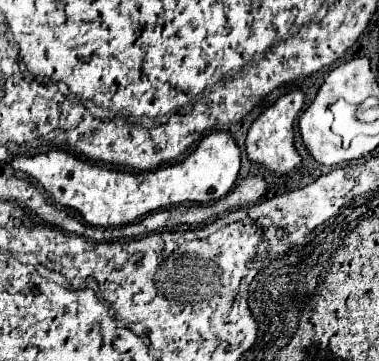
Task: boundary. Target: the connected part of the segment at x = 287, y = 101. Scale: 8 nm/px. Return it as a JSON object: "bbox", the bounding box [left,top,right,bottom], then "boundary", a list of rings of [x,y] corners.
{"bbox":[245,89,305,173],"boundary":[[[295,89],[295,91],[281,95],[273,105],[269,105],[265,111],[261,111],[261,115],[249,127],[247,141],[245,141],[247,155],[251,161],[265,163],[267,169],[281,171],[281,173],[291,173],[301,163],[301,157],[293,145],[293,121],[297,117],[297,113],[301,111],[303,103],[305,103],[305,93]]]}

